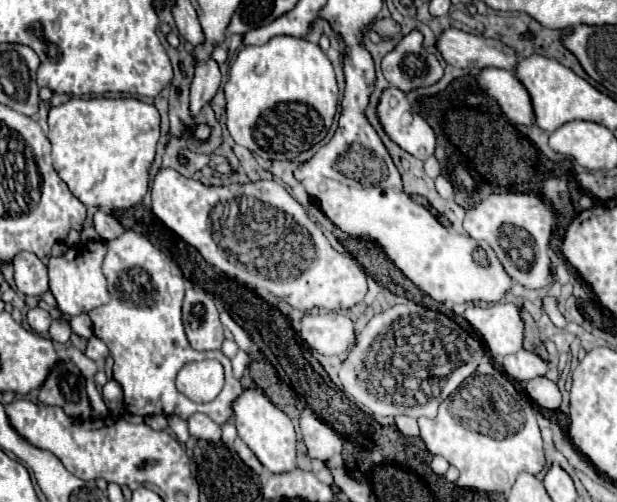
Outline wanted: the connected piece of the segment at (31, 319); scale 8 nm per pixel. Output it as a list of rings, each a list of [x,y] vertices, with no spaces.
[[[32,308],[32,310],[28,310],[28,316],[26,316],[26,320],[28,320],[30,328],[32,328],[34,332],[38,332],[38,334],[44,334],[44,332],[48,332],[48,328],[50,328],[50,322],[52,322],[50,314],[48,314],[46,310],[42,310],[42,308]]]

